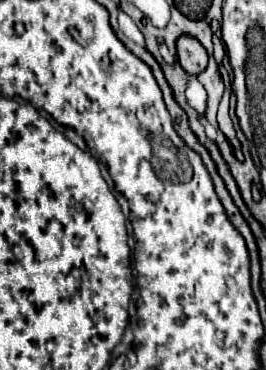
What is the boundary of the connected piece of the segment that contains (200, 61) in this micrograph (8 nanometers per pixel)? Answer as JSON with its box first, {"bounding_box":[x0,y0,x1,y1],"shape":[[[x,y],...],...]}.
{"bounding_box":[177,36,207,76],"shape":[[[181,36],[177,40],[177,58],[185,72],[197,76],[207,68],[207,52],[193,36]]]}

